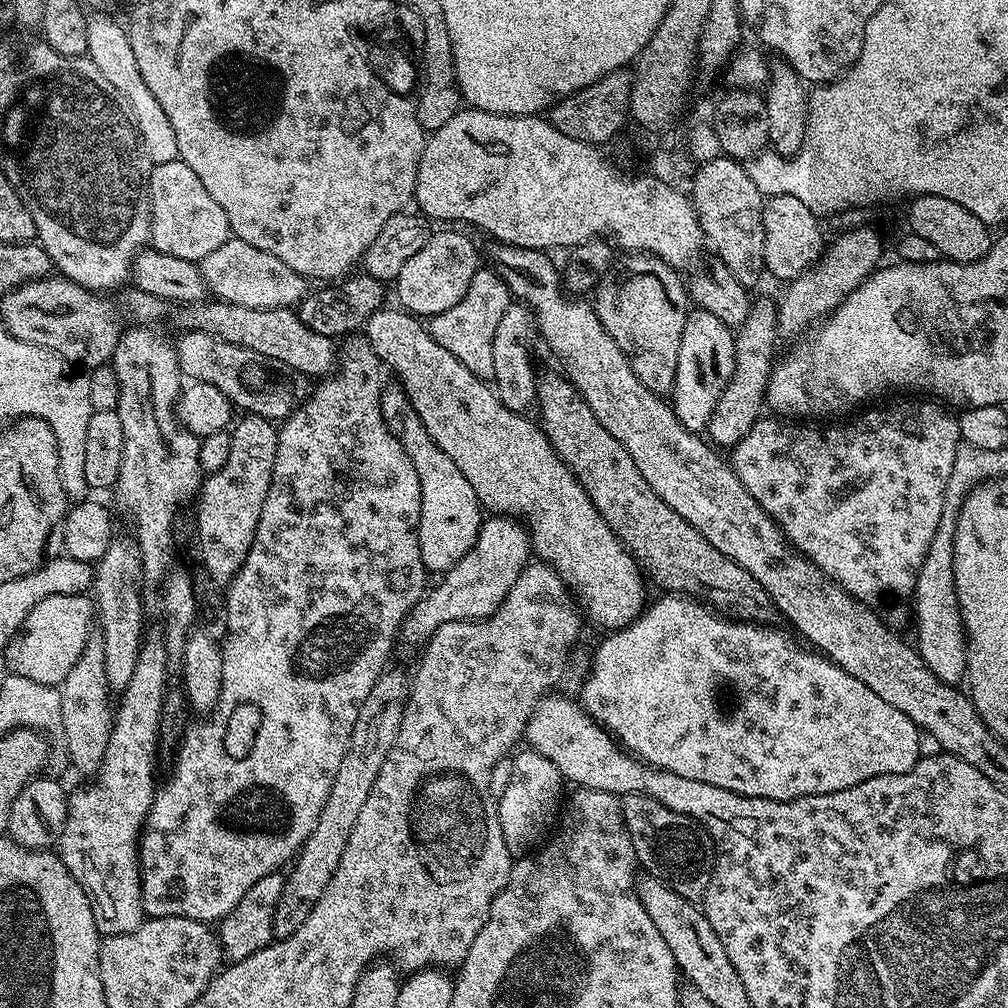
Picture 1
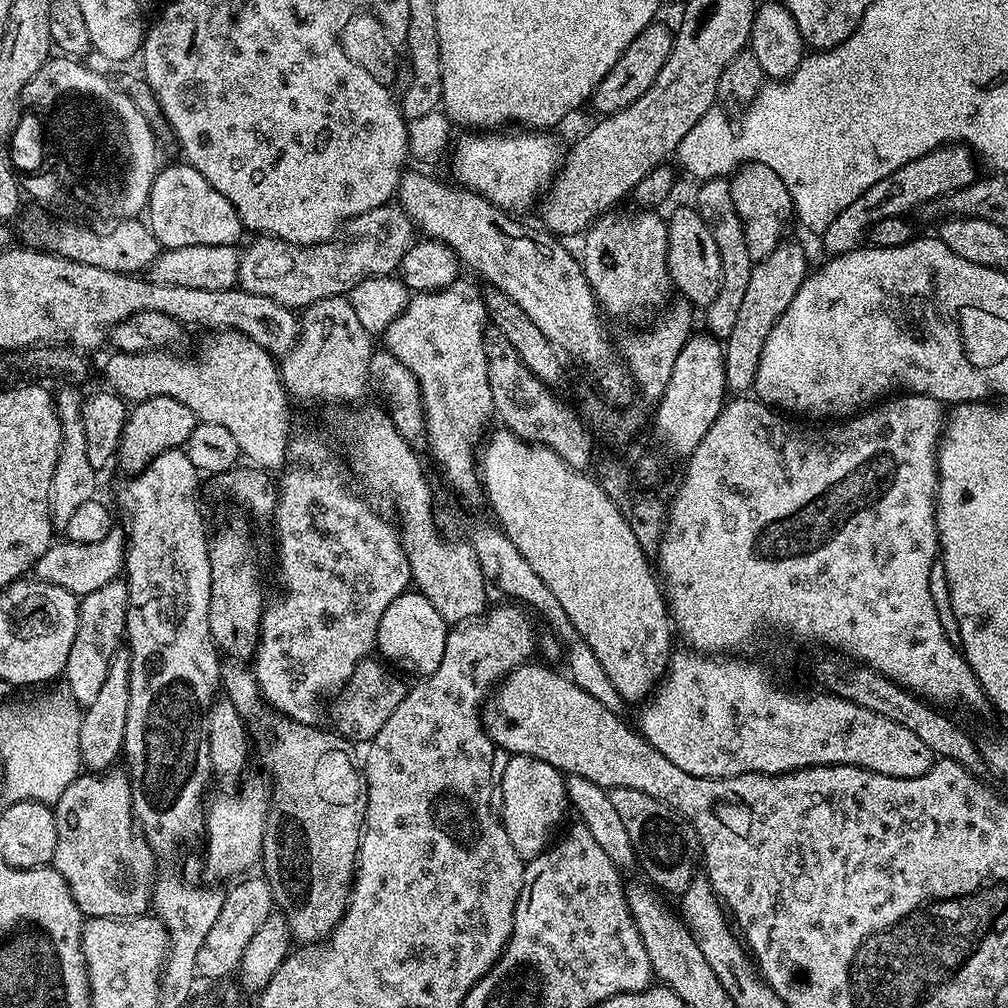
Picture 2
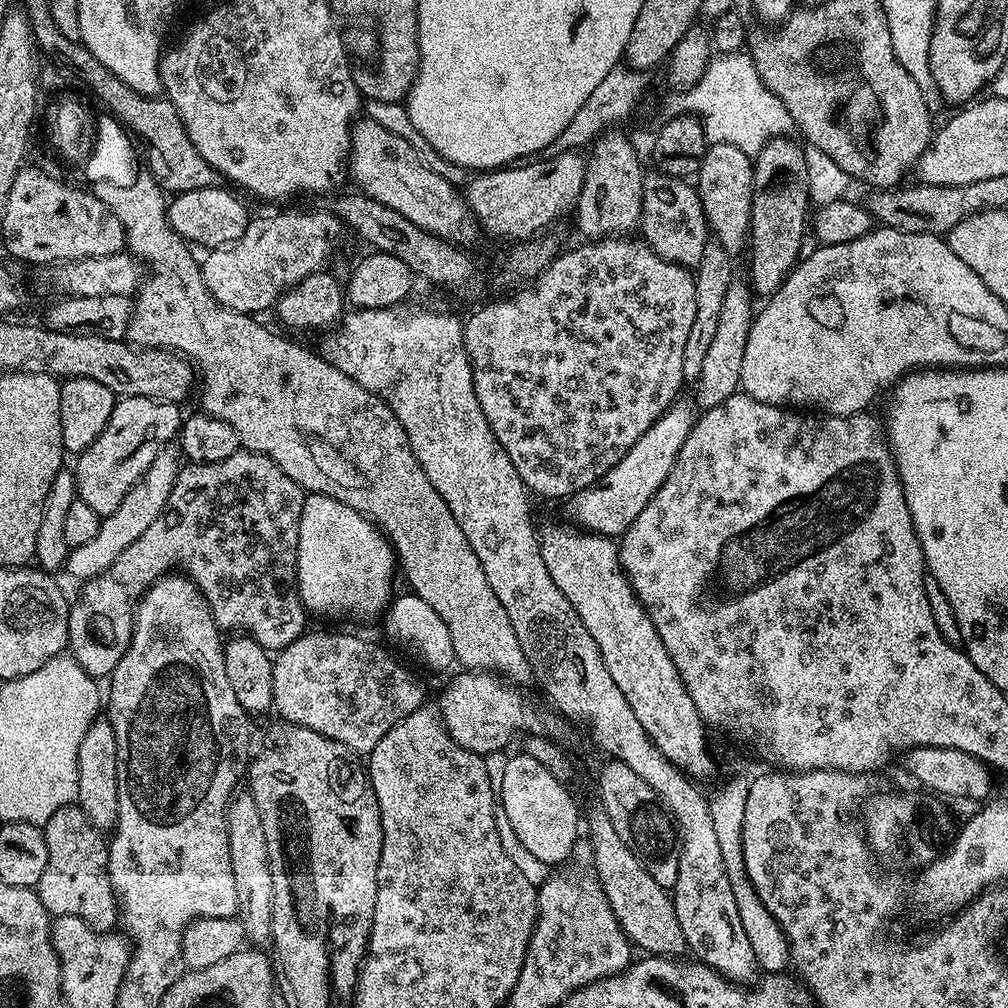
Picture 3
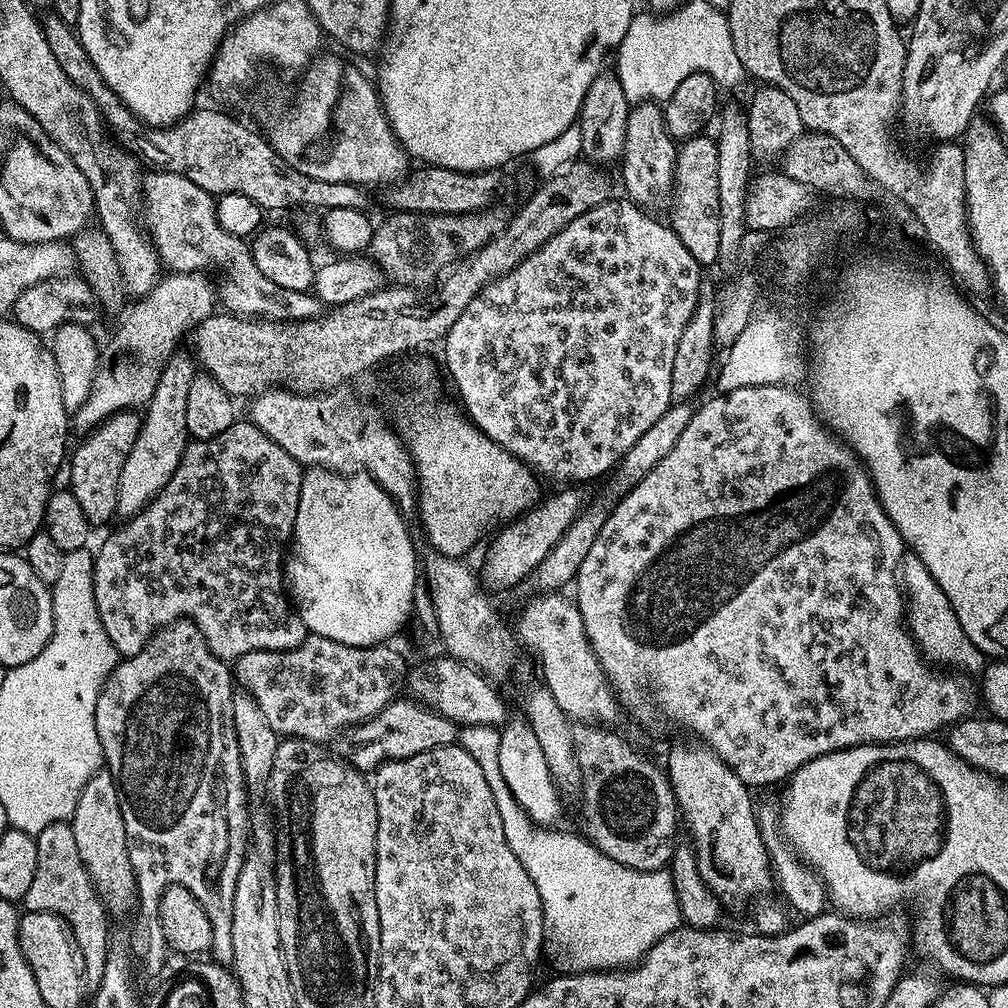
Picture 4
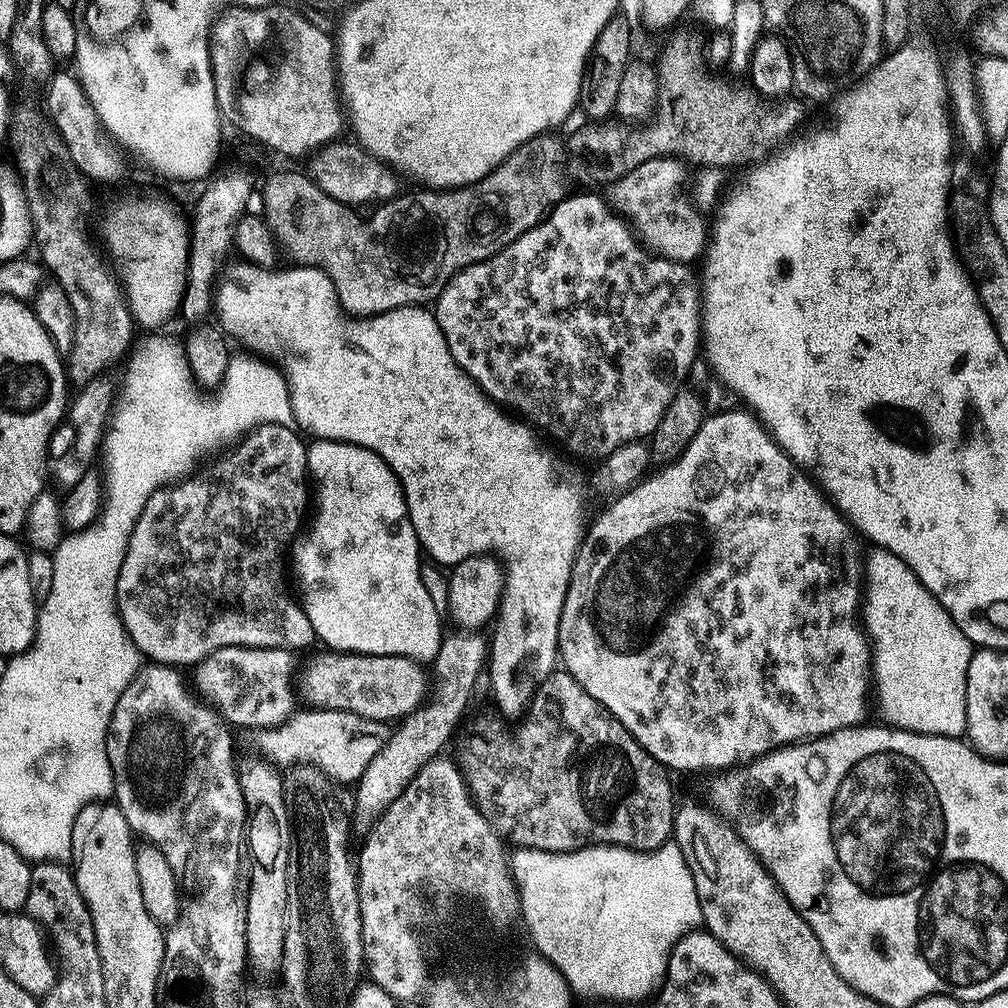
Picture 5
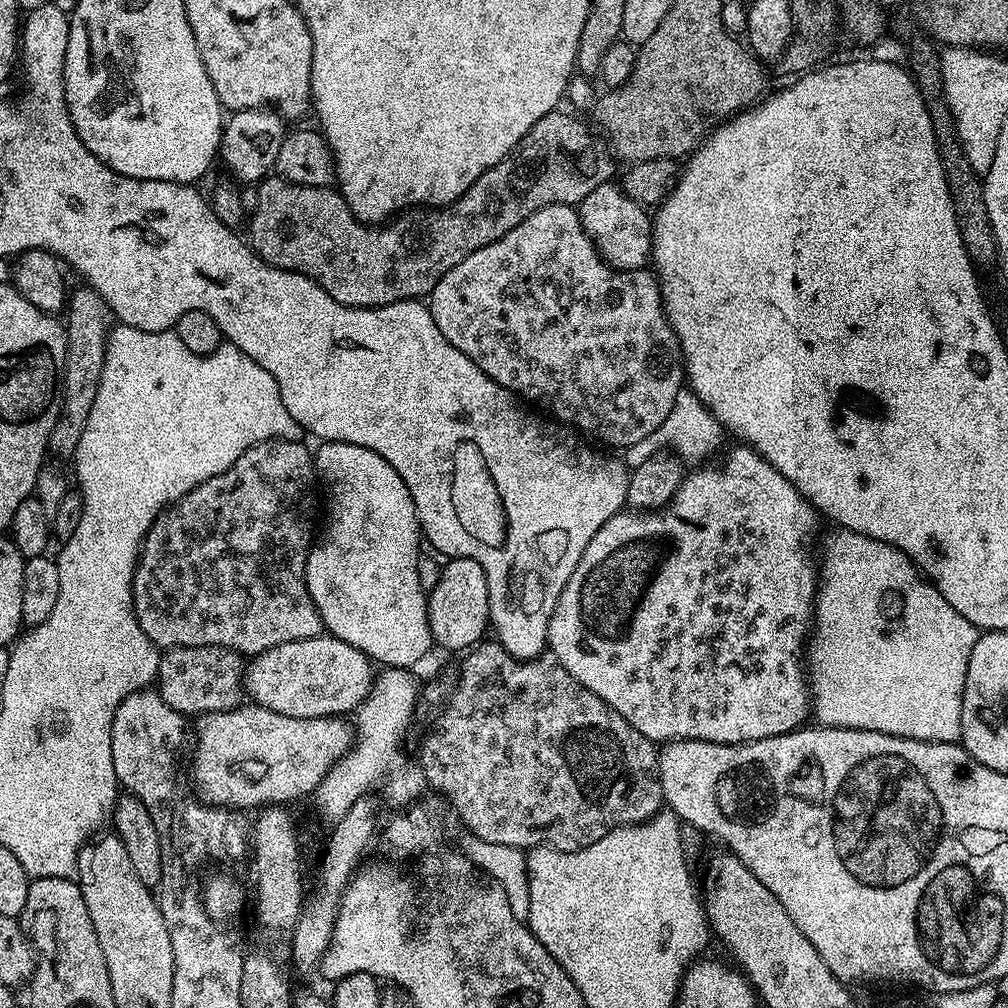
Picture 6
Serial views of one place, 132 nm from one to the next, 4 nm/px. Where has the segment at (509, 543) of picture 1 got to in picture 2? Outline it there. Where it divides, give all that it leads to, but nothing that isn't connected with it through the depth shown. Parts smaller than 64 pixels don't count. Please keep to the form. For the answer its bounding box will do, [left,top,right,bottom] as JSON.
[376,590,446,678]

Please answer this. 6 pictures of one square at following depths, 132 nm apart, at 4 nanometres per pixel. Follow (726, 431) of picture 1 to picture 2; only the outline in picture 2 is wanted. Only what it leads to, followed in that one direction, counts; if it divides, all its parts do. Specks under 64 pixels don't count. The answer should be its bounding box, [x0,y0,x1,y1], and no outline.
[723,242,810,394]

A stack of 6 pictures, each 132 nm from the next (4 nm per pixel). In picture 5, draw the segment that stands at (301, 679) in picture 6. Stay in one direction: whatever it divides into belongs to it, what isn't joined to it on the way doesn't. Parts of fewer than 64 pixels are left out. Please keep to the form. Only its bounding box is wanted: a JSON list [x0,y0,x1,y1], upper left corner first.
[308,652,430,723]

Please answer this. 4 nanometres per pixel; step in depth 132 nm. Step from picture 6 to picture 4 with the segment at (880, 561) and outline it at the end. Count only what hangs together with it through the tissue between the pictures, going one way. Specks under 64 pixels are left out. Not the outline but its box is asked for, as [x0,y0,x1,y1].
[898,550,986,673]

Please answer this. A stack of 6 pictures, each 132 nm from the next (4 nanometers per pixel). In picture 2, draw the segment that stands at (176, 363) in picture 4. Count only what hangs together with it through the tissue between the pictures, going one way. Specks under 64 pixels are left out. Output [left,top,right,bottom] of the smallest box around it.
[34,526,126,598]

